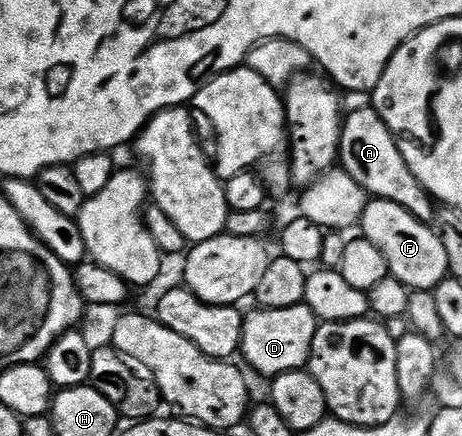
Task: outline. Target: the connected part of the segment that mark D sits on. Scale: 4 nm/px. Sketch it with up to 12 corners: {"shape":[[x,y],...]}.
{"shape":[[305,305],[255,309],[241,355],[259,375],[304,370],[320,320]]}

